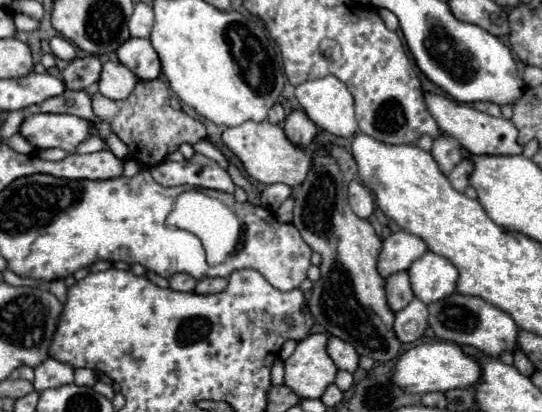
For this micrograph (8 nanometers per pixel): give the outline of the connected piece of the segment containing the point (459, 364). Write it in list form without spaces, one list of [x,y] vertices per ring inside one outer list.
[[[422,343],[398,357],[392,373],[392,381],[406,393],[430,393],[430,391],[450,391],[458,387],[470,387],[480,379],[480,365],[470,355],[466,355],[454,343]]]

